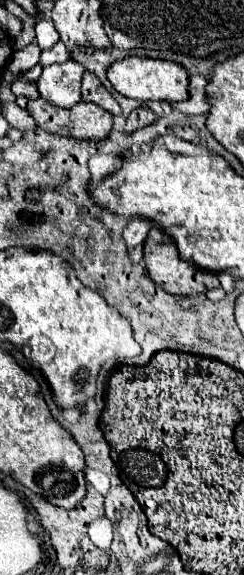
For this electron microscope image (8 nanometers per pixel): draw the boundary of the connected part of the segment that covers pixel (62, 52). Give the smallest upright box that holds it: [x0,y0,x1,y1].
[40,42,70,66]

